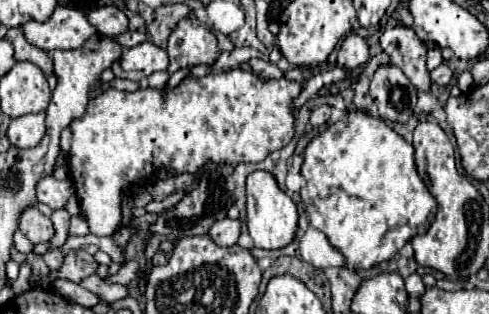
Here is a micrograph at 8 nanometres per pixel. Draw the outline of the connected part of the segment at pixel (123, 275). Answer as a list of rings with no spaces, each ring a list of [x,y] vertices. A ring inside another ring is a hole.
[[[127,260],[123,264],[123,268],[115,276],[105,278],[105,282],[111,282],[111,284],[129,284],[131,280],[137,278],[137,268],[139,268],[139,264],[135,260]]]

